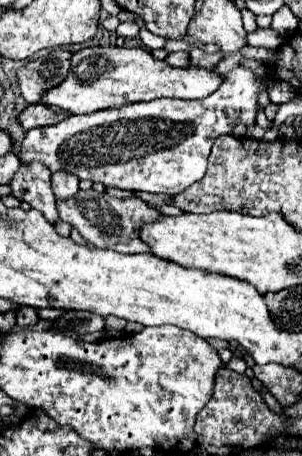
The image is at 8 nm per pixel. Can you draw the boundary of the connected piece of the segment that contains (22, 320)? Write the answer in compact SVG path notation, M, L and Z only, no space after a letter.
M21 307L17 311L17 325L19 327L31 327L31 325L37 325L37 321L39 321L39 317L33 307Z

